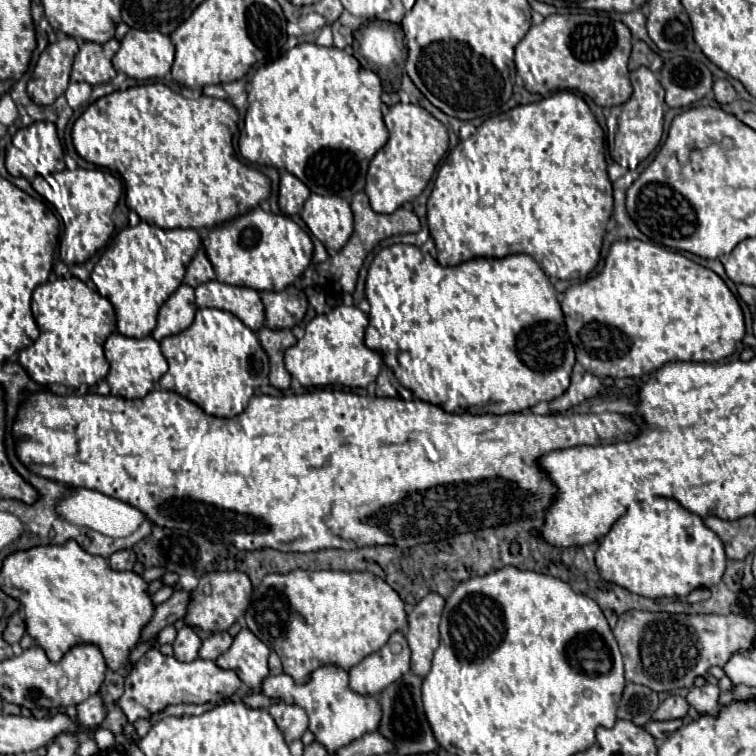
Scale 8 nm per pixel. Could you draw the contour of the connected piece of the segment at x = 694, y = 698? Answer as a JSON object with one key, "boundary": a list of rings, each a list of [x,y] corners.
{"boundary":[[[704,683],[702,687],[692,687],[686,695],[686,701],[698,711],[698,713],[718,713],[720,689],[712,683]]]}

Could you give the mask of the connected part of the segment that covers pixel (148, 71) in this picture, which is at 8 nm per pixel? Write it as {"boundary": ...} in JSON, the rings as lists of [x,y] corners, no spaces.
{"boundary":[[[130,29],[120,41],[118,53],[112,57],[116,71],[134,79],[156,79],[170,73],[174,61],[174,45],[160,31]]]}

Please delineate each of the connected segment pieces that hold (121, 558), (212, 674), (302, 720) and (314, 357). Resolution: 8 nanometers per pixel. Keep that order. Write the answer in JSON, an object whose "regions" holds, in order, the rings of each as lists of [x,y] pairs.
{"regions":[[[[124,549],[124,551],[118,551],[110,557],[110,567],[114,571],[130,571],[136,563],[136,555],[132,549]]],[[[154,647],[138,663],[134,663],[130,673],[126,675],[120,707],[126,713],[128,723],[134,723],[138,719],[150,719],[152,715],[164,711],[168,705],[218,703],[234,695],[238,687],[240,687],[238,675],[232,671],[220,669],[214,661],[196,659],[192,663],[182,663],[182,661],[176,661],[174,657],[162,655]]],[[[272,703],[268,707],[268,713],[284,733],[284,739],[290,743],[294,739],[300,739],[304,731],[308,729],[308,715],[298,705],[286,705],[286,703]]],[[[338,305],[330,313],[316,315],[308,325],[302,339],[288,347],[284,353],[284,363],[288,373],[300,381],[304,387],[322,385],[344,385],[344,387],[368,387],[376,381],[382,357],[364,345],[364,329],[368,325],[368,315],[356,305]]]]}

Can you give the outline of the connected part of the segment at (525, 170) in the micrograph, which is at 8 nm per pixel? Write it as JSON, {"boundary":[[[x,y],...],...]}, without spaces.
{"boundary":[[[557,91],[542,101],[528,103],[528,105],[516,105],[514,109],[494,115],[484,121],[474,135],[470,135],[466,141],[460,141],[446,157],[442,167],[438,169],[434,189],[428,197],[428,229],[430,235],[436,243],[438,251],[438,263],[444,267],[454,267],[460,263],[466,263],[470,259],[478,257],[490,257],[490,259],[504,259],[508,255],[516,253],[526,253],[534,257],[542,271],[548,277],[556,279],[586,279],[590,271],[596,267],[600,259],[600,247],[602,247],[602,237],[606,233],[606,223],[612,215],[612,183],[606,173],[606,161],[604,161],[604,131],[600,129],[594,113],[586,105],[586,101],[572,91]]]}

